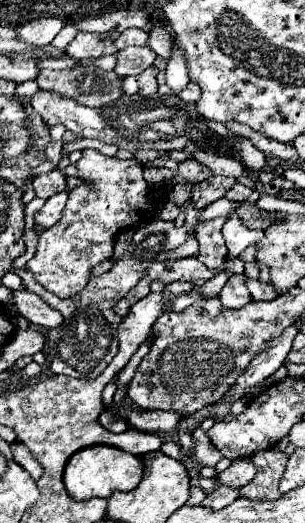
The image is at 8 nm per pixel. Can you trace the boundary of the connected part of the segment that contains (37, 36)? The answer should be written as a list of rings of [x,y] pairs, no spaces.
[[[42,17],[42,19],[34,19],[26,25],[22,25],[18,29],[18,35],[26,43],[42,47],[42,45],[48,45],[60,33],[60,29],[64,25],[66,25],[66,21],[60,17]]]

